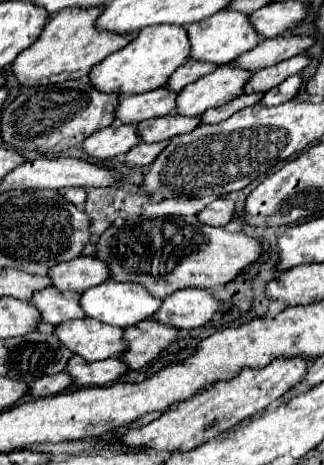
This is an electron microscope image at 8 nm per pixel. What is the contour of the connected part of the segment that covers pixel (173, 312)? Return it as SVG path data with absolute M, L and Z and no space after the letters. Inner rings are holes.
M186 288L166 296L152 320L174 326L178 330L190 330L206 324L214 312L226 312L228 308L230 304L220 304L206 290Z

